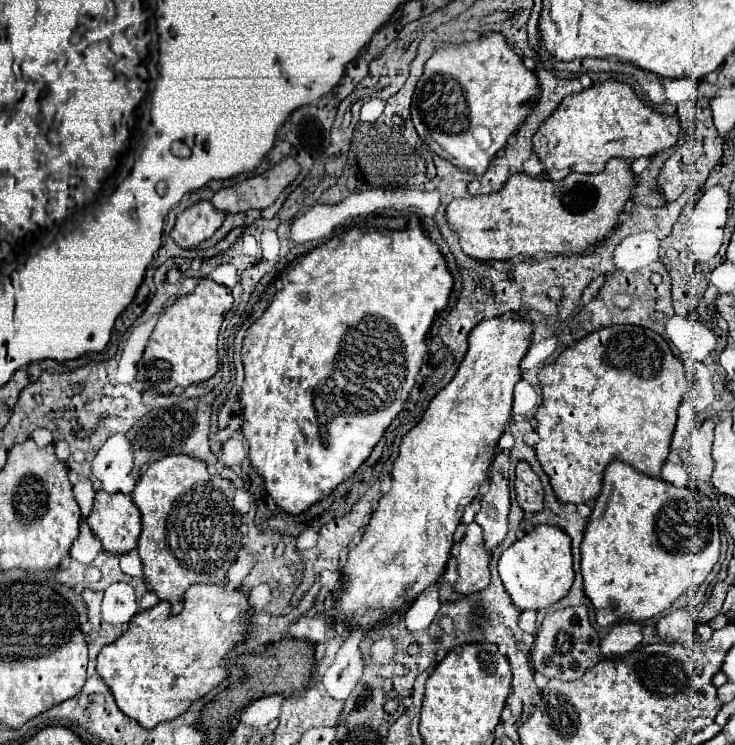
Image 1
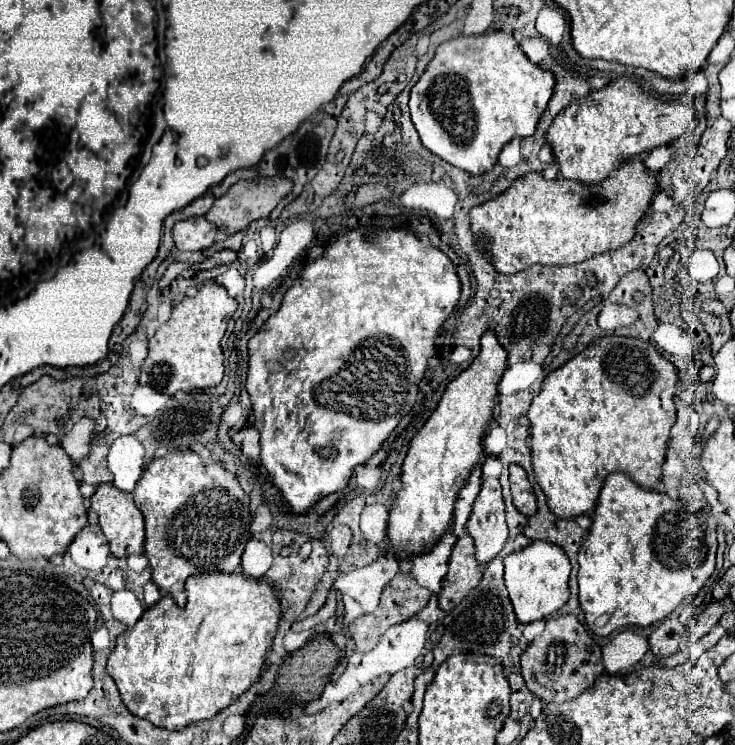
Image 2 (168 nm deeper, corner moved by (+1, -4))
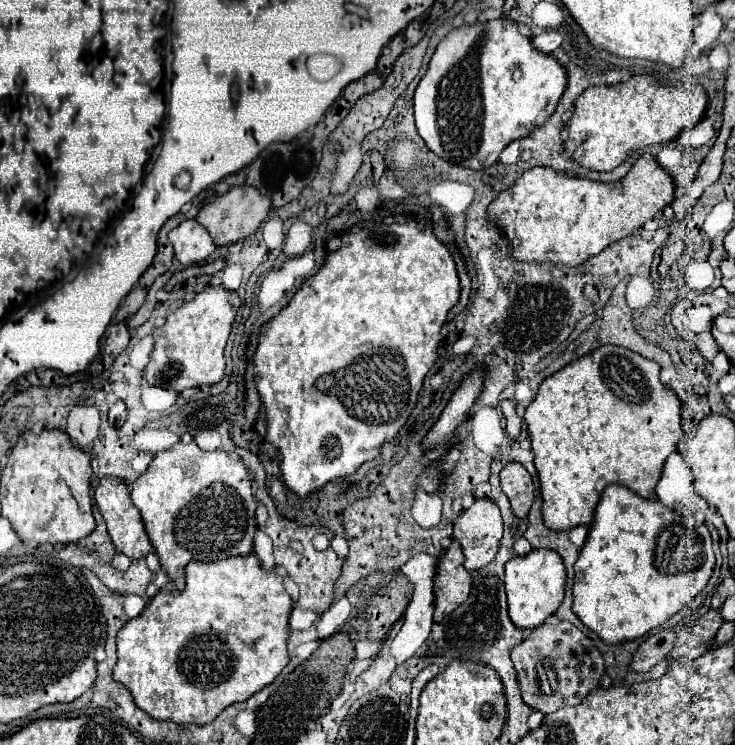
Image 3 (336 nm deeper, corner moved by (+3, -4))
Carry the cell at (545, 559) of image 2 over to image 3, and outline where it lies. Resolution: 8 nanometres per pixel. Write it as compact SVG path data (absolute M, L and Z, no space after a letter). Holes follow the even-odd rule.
M532 550L526 556L516 556L506 562L506 596L508 596L508 614L516 628L538 628L552 616L564 598L566 568L558 552L550 550Z

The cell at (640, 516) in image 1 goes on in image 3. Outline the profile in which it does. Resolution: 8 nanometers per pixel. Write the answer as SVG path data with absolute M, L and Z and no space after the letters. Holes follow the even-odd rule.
M610 484L602 492L590 534L574 564L576 574L572 610L582 620L582 624L596 632L606 644L620 644L642 638L650 630L670 620L708 584L714 570L710 532L704 524L694 528L684 526L682 522L684 518L680 514L670 512L670 508L658 500L646 500L620 484Z

